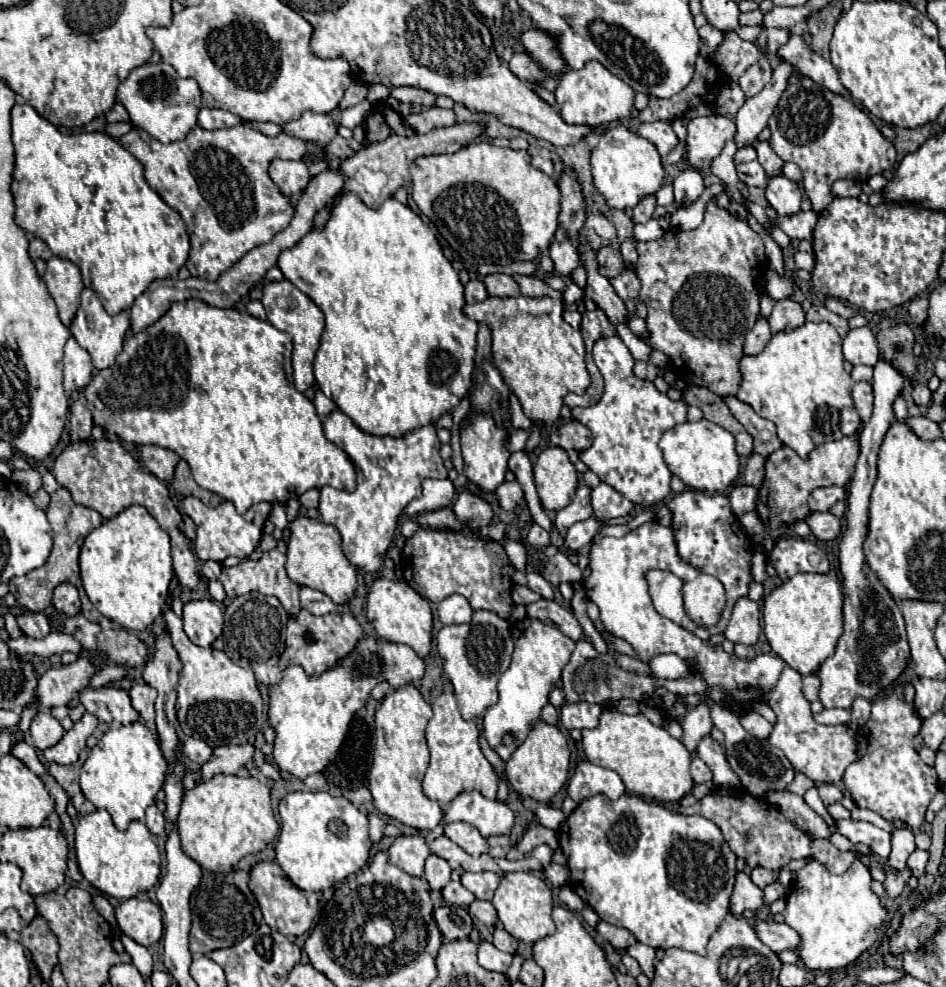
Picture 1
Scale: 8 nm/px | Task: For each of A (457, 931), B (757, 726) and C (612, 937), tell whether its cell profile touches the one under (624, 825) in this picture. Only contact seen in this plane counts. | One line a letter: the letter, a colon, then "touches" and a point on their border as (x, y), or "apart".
A: apart
B: apart
C: touches (622, 927)

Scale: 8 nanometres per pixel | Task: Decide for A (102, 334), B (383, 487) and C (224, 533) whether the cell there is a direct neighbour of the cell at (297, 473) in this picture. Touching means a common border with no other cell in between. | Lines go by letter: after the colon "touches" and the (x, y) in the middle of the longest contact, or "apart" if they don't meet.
A: touches (116, 356)
B: touches (347, 456)
C: touches (248, 508)

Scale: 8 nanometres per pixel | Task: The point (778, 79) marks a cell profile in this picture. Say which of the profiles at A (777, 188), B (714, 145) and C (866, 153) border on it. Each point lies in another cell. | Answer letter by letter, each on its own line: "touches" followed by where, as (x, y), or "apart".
A: apart
B: touches (735, 127)
C: touches (778, 102)

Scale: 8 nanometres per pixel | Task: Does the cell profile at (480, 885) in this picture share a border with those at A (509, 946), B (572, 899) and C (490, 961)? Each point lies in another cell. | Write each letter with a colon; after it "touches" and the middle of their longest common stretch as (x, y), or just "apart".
A: apart
B: apart
C: apart

